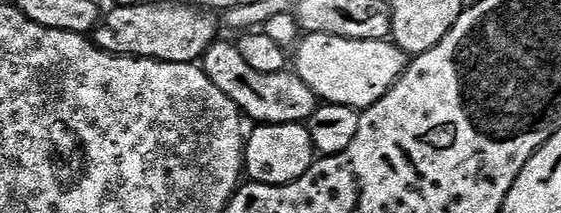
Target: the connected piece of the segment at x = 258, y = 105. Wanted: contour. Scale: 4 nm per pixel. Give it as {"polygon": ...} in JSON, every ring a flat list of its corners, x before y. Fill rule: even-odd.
{"polygon":[[215,41,205,53,202,54,200,66,206,72,207,77,236,104,239,111,247,120,255,119,255,124,263,123,301,123,305,124,314,110,319,107,320,100,300,76,293,70,287,69,280,73,256,73,256,69,250,68,240,57,240,49,233,42,222,43]]}

